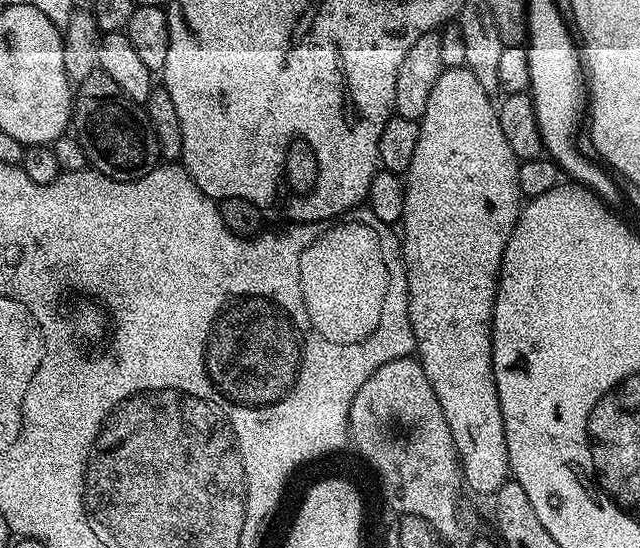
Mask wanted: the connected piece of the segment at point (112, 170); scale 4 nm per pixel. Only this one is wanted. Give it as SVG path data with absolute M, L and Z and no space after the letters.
M101 71L78 82L73 93L70 123L73 135L77 143L81 143L81 151L85 151L88 166L114 181L136 181L157 165L159 148L155 145L155 136L151 134L146 116L135 109L138 108L123 96L113 79Z

